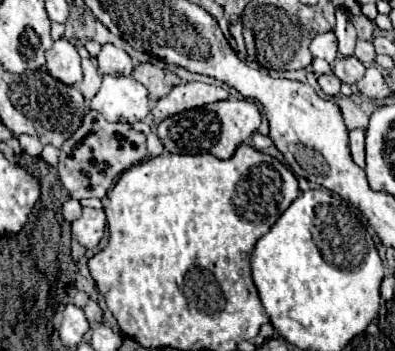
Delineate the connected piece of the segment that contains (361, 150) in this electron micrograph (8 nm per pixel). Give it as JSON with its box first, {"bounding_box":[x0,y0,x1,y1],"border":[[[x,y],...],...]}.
{"bounding_box":[349,129,365,167],"border":[[[353,129],[349,133],[349,147],[351,147],[351,157],[359,167],[365,167],[365,131],[363,129]]]}

